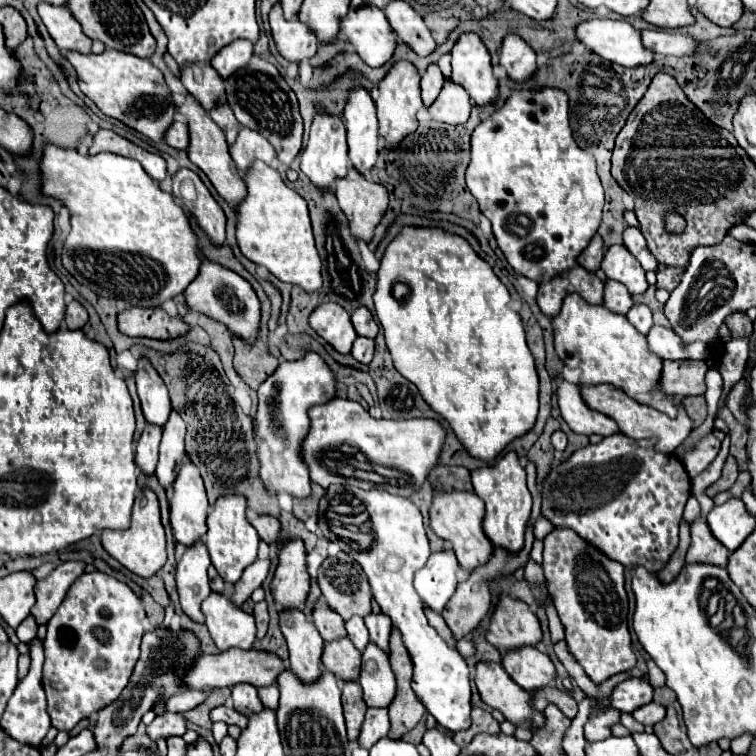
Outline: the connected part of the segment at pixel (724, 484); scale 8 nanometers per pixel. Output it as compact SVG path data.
M729 454L727 460L725 460L725 466L723 466L723 474L721 474L721 478L719 478L715 484L711 484L711 486L707 488L707 496L711 498L711 496L717 494L717 492L729 490L729 488L733 486L733 482L737 480L737 472L739 472L739 468L737 468L737 460Z

